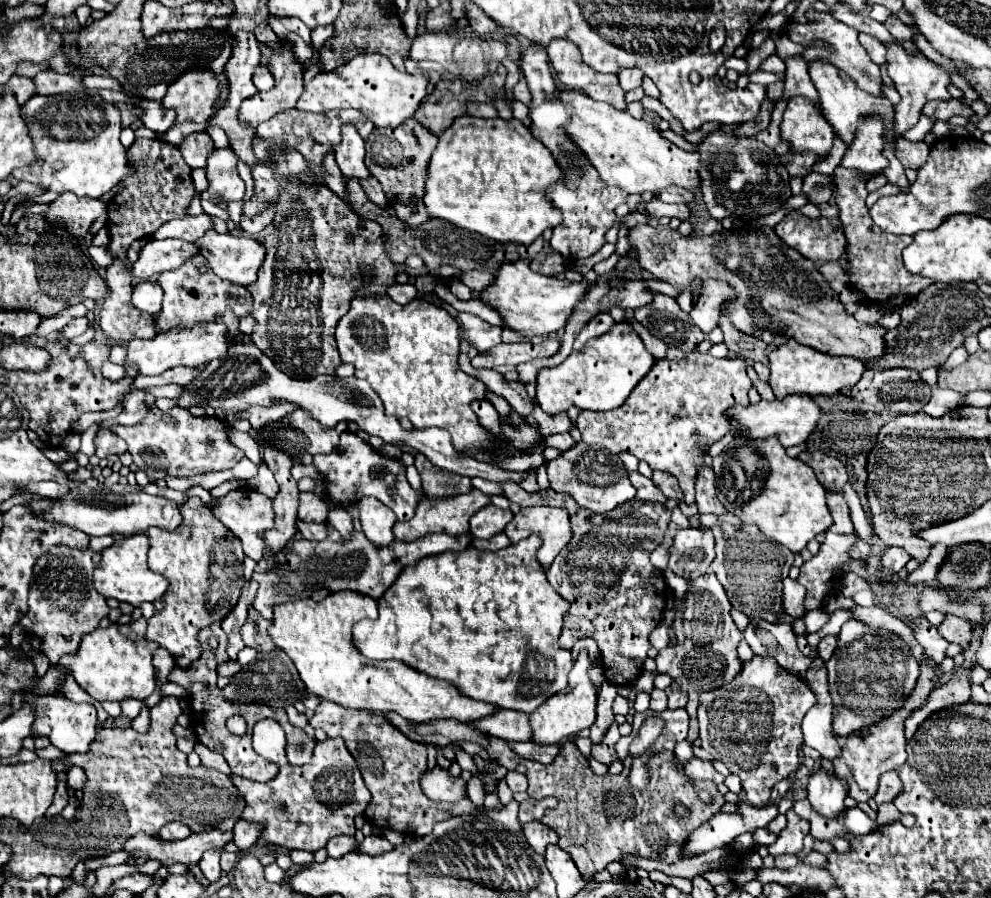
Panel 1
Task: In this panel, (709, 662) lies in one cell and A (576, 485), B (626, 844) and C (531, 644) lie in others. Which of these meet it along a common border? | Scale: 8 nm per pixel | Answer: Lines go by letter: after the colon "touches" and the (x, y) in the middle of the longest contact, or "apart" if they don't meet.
A: apart
B: apart
C: apart

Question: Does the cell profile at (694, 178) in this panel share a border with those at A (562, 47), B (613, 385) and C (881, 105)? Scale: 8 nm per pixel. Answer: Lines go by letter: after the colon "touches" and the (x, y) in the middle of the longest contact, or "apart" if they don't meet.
A: touches (571, 89)
B: apart
C: apart

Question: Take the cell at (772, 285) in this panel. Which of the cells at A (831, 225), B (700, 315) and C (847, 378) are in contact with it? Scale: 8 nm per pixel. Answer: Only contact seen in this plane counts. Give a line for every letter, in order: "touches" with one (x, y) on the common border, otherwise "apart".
A: touches (794, 249)
B: touches (725, 283)
C: touches (821, 351)

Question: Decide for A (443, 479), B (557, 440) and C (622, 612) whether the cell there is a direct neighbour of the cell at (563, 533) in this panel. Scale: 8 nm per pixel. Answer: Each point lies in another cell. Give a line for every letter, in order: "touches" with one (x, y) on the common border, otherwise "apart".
A: apart
B: apart
C: touches (570, 526)

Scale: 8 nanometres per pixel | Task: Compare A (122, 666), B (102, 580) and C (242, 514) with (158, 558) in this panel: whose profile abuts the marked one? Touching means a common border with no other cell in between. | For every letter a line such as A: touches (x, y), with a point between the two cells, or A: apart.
A: touches (145, 635)
B: touches (155, 571)
C: touches (218, 519)

